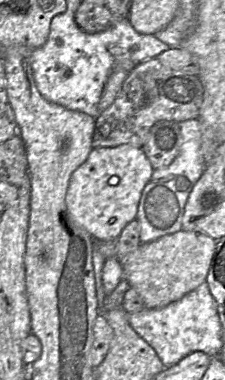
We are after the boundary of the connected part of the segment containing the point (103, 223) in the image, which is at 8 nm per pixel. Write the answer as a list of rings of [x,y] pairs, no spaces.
[[[123,144],[116,147],[93,148],[87,160],[72,174],[65,204],[70,220],[91,234],[94,240],[116,241],[124,227],[136,219],[143,189],[154,172],[142,148]]]

